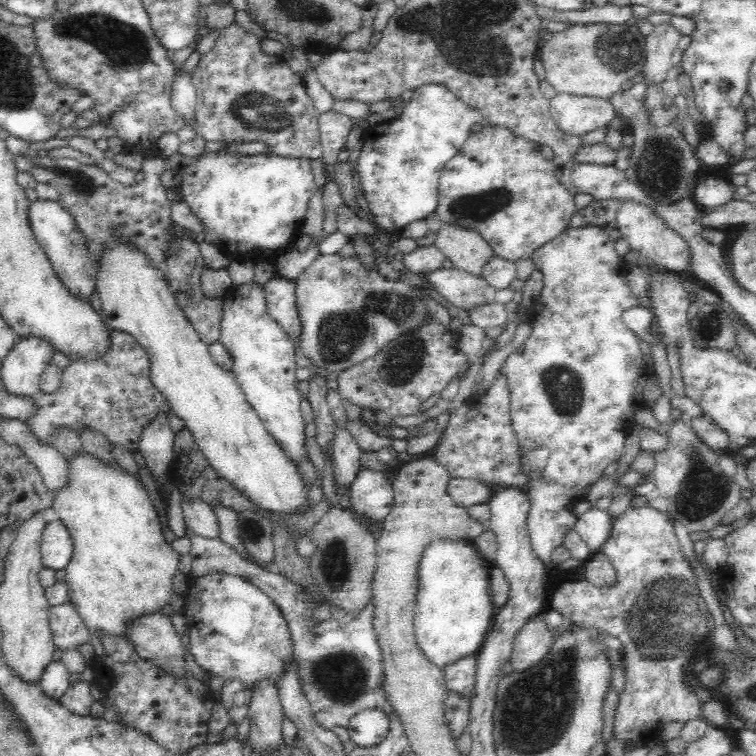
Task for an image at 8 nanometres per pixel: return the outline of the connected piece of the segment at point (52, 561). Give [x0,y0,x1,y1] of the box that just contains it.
[40,518,74,571]

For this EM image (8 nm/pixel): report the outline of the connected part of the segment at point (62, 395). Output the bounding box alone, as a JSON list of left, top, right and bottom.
[25,329,170,452]

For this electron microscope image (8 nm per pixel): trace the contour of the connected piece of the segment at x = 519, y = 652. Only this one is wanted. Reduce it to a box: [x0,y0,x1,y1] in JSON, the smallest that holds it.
[509,615,554,672]

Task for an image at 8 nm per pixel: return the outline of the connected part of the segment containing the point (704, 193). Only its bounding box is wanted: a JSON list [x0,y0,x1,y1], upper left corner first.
[691,176,738,213]

